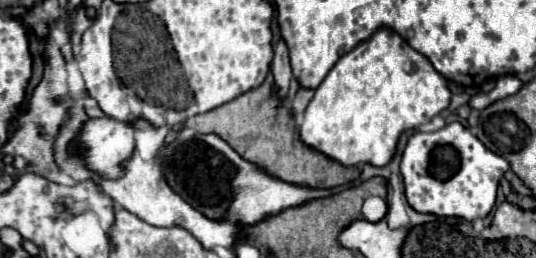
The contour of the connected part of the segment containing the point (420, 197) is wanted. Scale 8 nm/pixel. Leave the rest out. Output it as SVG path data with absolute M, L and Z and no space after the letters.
M458 121L434 133L414 133L408 139L400 163L406 199L414 211L438 217L460 217L466 221L488 217L496 203L500 177L508 169L510 165L504 157L492 153Z

